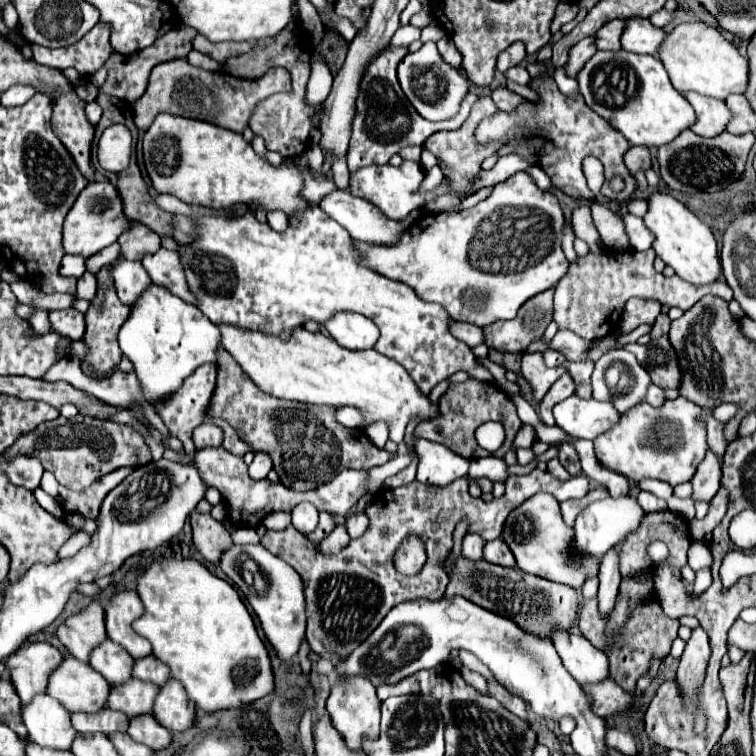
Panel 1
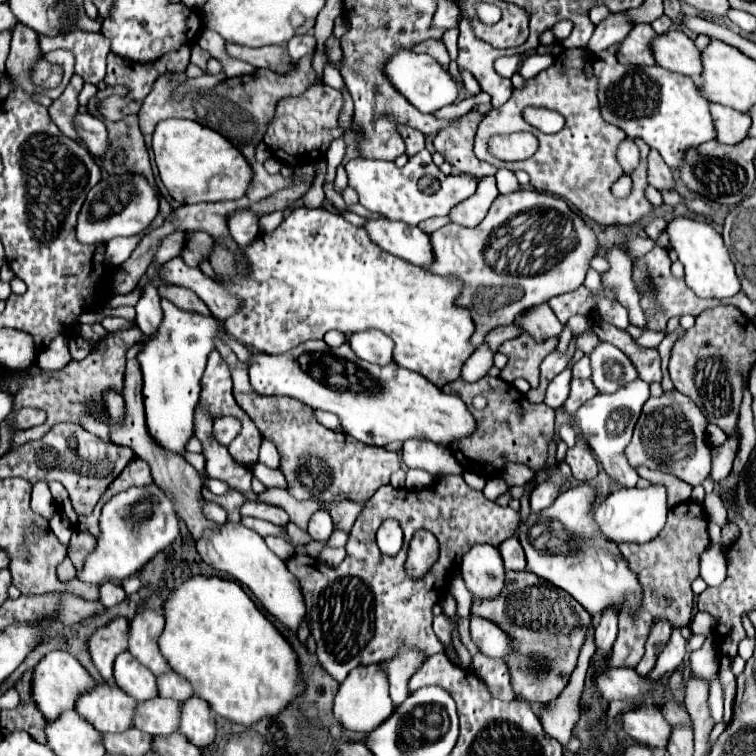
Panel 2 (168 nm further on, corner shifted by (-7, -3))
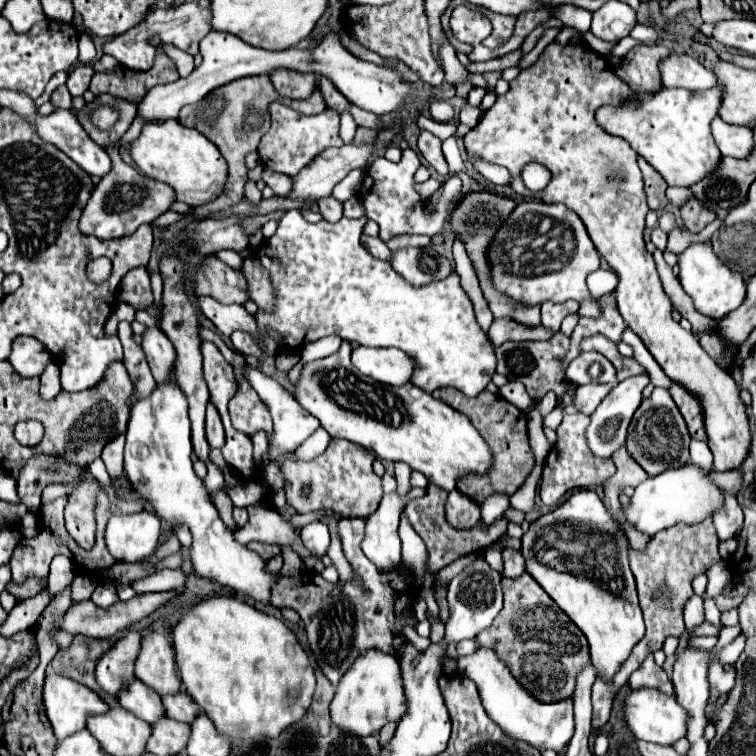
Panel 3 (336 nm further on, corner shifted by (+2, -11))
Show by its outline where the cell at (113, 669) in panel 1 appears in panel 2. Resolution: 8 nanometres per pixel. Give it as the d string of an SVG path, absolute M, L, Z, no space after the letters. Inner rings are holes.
M122 652L114 662L114 678L118 688L122 688L128 696L134 696L138 702L158 696L156 676L130 652Z

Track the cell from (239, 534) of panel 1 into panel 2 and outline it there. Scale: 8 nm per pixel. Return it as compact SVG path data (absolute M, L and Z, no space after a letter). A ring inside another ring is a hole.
M266 536L264 540L266 540L268 548L270 548L272 552L276 552L276 554L278 554L282 560L286 560L286 558L292 558L292 556L296 554L294 546L292 546L290 542L286 542L284 538L278 538L278 536Z

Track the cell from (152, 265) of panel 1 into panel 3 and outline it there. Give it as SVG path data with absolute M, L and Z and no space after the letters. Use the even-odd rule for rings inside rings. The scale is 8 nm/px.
M197 296L197 306L205 314L205 318L209 318L217 326L217 330L223 336L231 336L235 330L245 330L251 334L257 332L255 318L241 304L225 306L225 304L213 300L211 296Z

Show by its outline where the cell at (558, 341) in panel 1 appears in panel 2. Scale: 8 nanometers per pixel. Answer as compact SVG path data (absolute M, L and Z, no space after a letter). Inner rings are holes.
M546 302L538 304L534 308L528 308L526 312L522 312L516 318L516 322L522 326L524 332L534 336L534 340L538 340L538 342L542 342L550 336L560 336L562 328L564 328Z

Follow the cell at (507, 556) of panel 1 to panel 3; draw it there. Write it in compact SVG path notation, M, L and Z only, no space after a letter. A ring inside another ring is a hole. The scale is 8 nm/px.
M513 548L503 550L503 578L517 578L525 572L525 558Z

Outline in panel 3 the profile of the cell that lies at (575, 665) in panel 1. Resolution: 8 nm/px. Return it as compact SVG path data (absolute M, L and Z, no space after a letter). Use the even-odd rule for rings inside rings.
M637 688L627 692L625 696L625 704L623 704L623 714L625 714L625 722L629 726L629 730L647 742L657 742L657 744L665 744L671 746L675 740L685 736L685 720L687 714L685 710L677 704L677 700L669 694L651 690L651 688Z

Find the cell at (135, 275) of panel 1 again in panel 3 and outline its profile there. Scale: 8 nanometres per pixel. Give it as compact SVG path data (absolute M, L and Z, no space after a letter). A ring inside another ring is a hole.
M149 326L143 332L143 352L147 356L147 362L151 366L155 382L165 382L169 376L173 362L175 362L175 348L167 340L167 336L161 332L159 326Z

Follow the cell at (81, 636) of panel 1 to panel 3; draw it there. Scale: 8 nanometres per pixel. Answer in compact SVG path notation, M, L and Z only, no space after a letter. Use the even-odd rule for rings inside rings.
M129 630L97 660L95 680L105 692L115 696L119 688L129 678L133 678L133 662L137 658L139 644L141 644L141 634Z

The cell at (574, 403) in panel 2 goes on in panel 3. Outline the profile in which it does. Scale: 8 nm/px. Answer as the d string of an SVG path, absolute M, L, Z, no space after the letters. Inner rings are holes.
M585 384L585 386L577 386L575 396L573 396L573 406L581 412L581 414L591 414L599 402L609 394L613 386L609 384Z

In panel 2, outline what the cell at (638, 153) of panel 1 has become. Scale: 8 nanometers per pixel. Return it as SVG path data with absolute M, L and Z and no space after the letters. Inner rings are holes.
M650 150L650 154L648 154L648 182L650 182L650 186L654 186L660 192L676 188L672 170L666 168L664 160L654 150Z

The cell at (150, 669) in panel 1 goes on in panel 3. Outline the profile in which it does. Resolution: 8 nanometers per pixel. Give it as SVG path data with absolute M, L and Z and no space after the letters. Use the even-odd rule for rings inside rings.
M181 690L181 692L177 692L177 694L167 694L167 696L163 696L163 704L165 704L165 714L167 714L169 718L181 720L181 722L187 722L187 724L189 724L189 720L193 720L193 718L197 716L197 712L199 712L197 704L191 700L191 696L189 696L185 690Z

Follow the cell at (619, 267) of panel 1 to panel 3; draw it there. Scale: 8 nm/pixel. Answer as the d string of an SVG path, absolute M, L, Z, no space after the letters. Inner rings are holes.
M567 300L567 302L561 302L561 304L545 302L545 304L541 304L541 322L549 330L557 332L561 322L563 322L563 318L569 316L569 314L575 314L577 308L579 308L579 304L573 302L573 300Z

